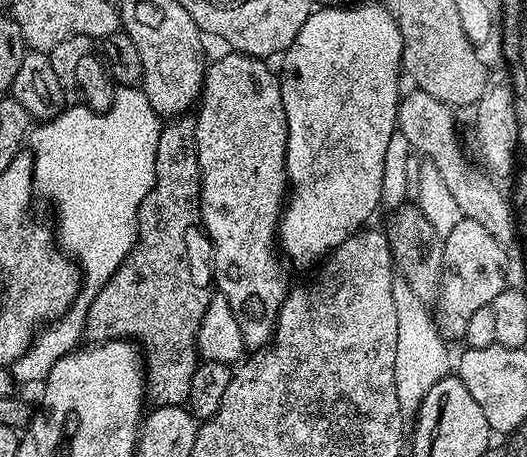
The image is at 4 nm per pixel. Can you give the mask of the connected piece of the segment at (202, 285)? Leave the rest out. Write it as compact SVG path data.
M181 116L165 121L160 127L156 179L146 200L142 200L138 208L136 243L118 272L114 272L111 280L97 292L88 306L84 321L83 337L89 343L117 340L135 340L138 343L146 375L146 398L153 407L184 406L190 396L190 380L194 380L198 365L198 328L214 293L211 261L212 244L200 221L200 165L196 151L196 119Z

